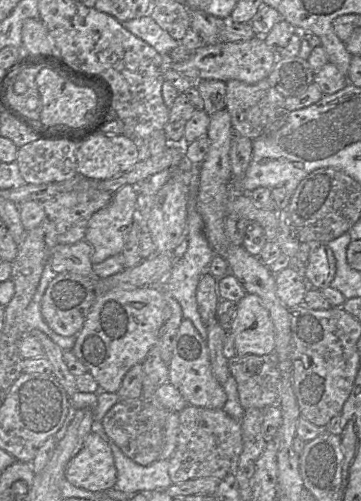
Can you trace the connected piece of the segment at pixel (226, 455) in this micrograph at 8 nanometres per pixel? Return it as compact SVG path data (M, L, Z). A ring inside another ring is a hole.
M188 405L179 412L180 429L174 454L169 459L169 477L173 484L198 478L225 479L235 475L243 449L241 421L233 419L223 409L207 409Z

